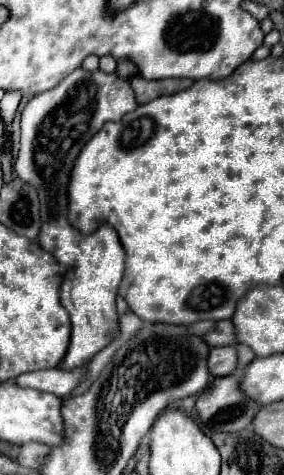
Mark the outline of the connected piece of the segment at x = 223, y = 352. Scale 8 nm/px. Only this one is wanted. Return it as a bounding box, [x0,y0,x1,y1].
[209,346,237,376]

